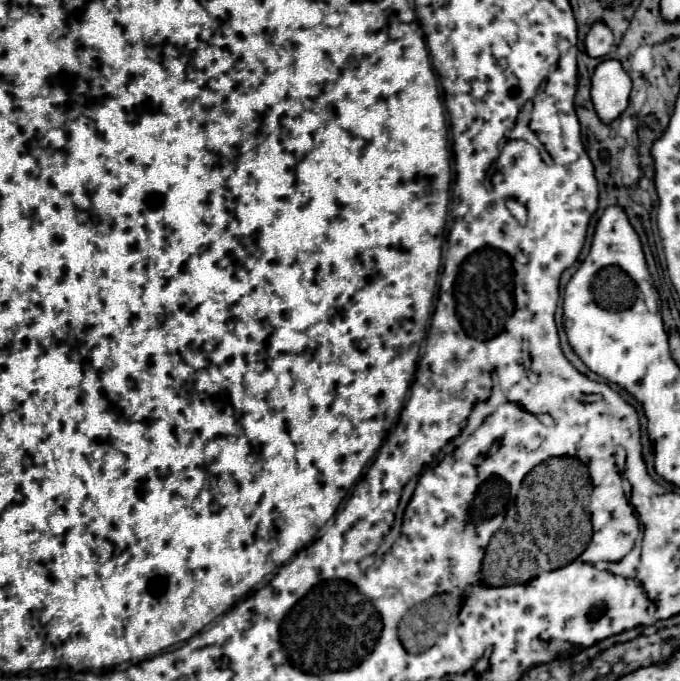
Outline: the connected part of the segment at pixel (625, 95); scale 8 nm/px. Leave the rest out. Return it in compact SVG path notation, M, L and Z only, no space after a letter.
M601 61L591 77L591 101L603 123L613 123L629 105L631 79L619 61Z

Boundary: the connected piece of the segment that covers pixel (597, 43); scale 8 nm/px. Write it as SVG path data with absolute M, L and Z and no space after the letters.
M595 23L585 37L585 53L589 57L605 57L613 47L613 33L605 23Z

